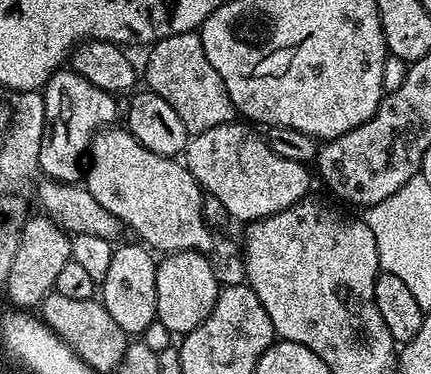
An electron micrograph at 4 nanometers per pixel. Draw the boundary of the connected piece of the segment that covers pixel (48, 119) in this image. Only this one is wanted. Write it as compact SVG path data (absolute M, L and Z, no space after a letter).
M72 68L56 70L45 81L45 135L37 157L39 170L46 179L55 182L77 184L83 178L83 163L89 146L102 130L112 127L118 121L118 99L103 88L95 88L91 80L83 80Z

